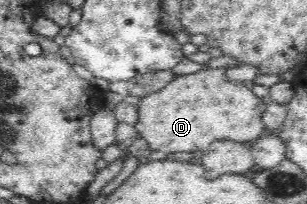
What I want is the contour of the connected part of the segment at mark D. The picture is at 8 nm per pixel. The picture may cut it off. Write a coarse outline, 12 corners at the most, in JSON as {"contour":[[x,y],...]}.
{"contour":[[226,68],[168,77],[138,103],[153,151],[263,136],[266,105]]}

